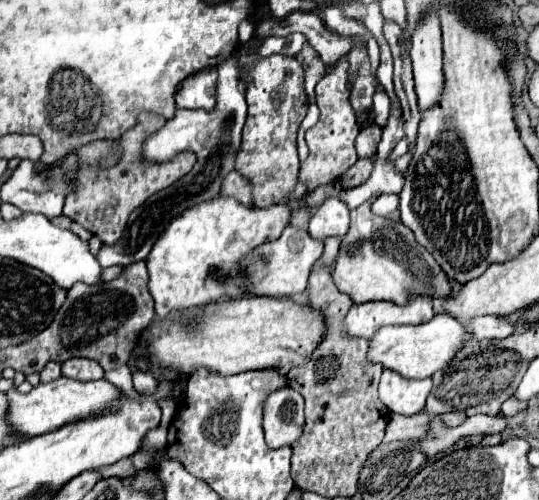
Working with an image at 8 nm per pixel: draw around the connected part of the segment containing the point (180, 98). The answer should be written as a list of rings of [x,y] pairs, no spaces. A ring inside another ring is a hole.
[[[199,70],[197,74],[191,74],[181,82],[175,102],[177,108],[189,108],[189,110],[213,110],[215,106],[215,84],[217,84],[217,72],[211,70]]]

